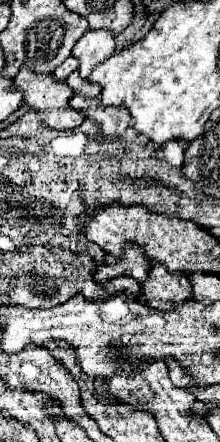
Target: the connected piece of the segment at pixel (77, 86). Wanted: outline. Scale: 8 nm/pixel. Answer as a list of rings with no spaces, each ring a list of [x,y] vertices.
[[[78,71],[70,73],[66,81],[68,81],[70,87],[74,89],[74,93],[78,93],[78,95],[86,95],[86,97],[90,97],[90,99],[96,99],[96,97],[102,93],[102,89],[100,89],[98,85],[88,83],[88,79],[82,79]]]

